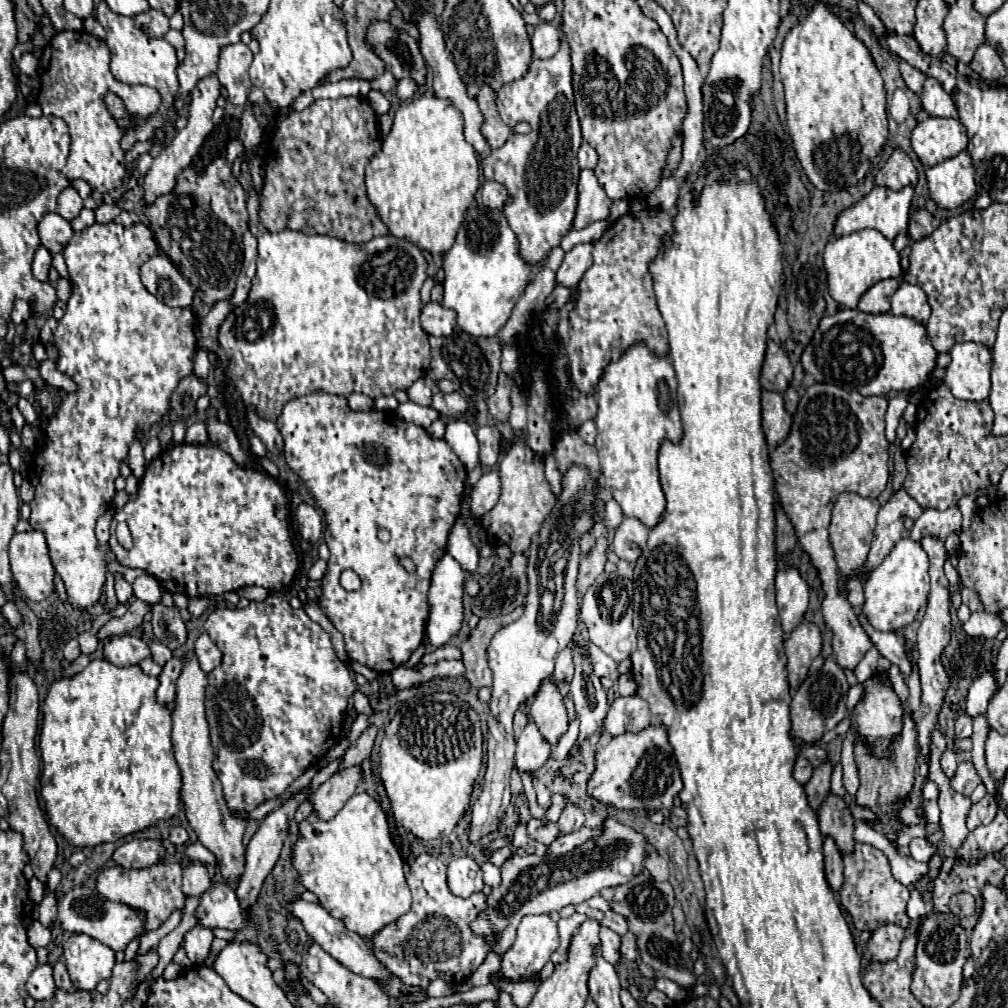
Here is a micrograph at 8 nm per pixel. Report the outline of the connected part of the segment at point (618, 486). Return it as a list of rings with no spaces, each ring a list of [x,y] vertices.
[[[632,345],[618,361],[606,367],[596,389],[596,449],[604,475],[604,489],[618,501],[624,517],[640,519],[648,529],[660,523],[666,507],[666,497],[658,479],[658,449],[664,441],[682,441],[676,387],[678,381],[668,357],[656,357],[644,345]]]

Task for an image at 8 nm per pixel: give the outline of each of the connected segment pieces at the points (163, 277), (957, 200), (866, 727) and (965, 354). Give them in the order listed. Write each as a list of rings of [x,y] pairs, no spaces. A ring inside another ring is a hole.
[[[156,255],[148,259],[142,269],[142,283],[144,287],[168,307],[182,307],[188,309],[192,305],[194,289],[192,285],[178,273],[170,259]]]
[[[968,151],[958,153],[952,159],[946,159],[926,171],[930,197],[938,207],[954,209],[972,199],[978,191],[976,187],[976,169]]]
[[[876,677],[868,679],[864,689],[868,695],[856,705],[852,725],[856,733],[874,747],[876,755],[886,755],[890,739],[900,733],[902,703],[892,691],[892,685],[880,685]]]
[[[958,343],[950,351],[952,363],[946,367],[944,383],[950,387],[952,395],[964,401],[984,401],[990,391],[990,369],[992,369],[992,351],[982,343]]]

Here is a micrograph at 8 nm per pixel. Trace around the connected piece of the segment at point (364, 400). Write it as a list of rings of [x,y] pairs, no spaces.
[[[352,393],[352,395],[348,397],[348,405],[350,405],[352,409],[356,409],[356,411],[368,411],[368,409],[374,407],[374,405],[372,405],[372,399],[370,399],[368,395],[364,395],[364,393]]]

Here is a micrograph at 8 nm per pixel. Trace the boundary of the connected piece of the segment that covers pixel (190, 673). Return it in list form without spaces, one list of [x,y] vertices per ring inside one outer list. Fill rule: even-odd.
[[[188,657],[188,663],[180,675],[180,679],[176,681],[176,703],[174,703],[174,713],[172,713],[172,745],[174,745],[174,753],[176,753],[176,763],[180,767],[182,773],[182,801],[186,807],[186,817],[190,827],[194,829],[194,833],[198,835],[198,841],[208,847],[220,865],[220,871],[224,875],[224,879],[230,881],[238,881],[238,877],[244,871],[244,845],[242,845],[242,835],[244,829],[248,827],[250,821],[260,821],[262,817],[266,817],[270,811],[274,811],[276,807],[282,805],[282,801],[286,797],[290,797],[292,793],[296,793],[304,786],[308,785],[317,773],[314,766],[308,768],[298,779],[296,779],[280,797],[270,799],[268,803],[256,807],[254,813],[250,813],[244,819],[234,817],[222,797],[222,785],[212,769],[212,759],[214,759],[214,751],[210,745],[210,737],[208,737],[208,721],[204,717],[204,689],[208,685],[206,673],[198,667],[196,657]]]

